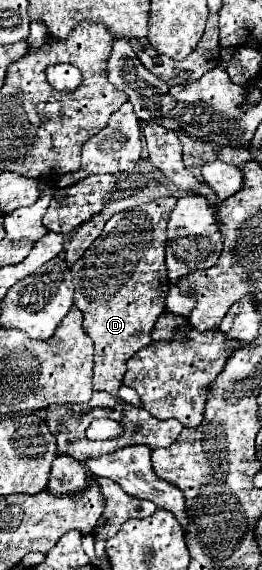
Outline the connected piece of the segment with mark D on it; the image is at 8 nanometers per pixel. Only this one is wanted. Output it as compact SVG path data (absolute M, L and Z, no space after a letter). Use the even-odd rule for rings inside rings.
M159 198L149 204L119 212L111 216L101 232L101 236L91 244L89 250L71 266L73 286L75 286L75 308L83 314L83 328L93 338L95 344L95 366L93 366L93 390L109 392L119 400L117 390L123 384L125 364L141 348L151 344L151 330L159 314L165 308L165 296L169 292L169 278L165 268L165 244L167 244L167 220L175 208L177 198Z

